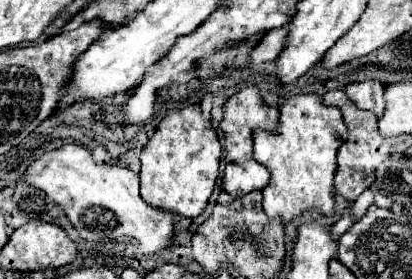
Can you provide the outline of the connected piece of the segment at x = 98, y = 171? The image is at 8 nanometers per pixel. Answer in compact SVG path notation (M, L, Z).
M69 143L61 149L45 153L25 173L25 183L43 189L57 205L67 211L71 225L87 241L109 241L129 235L137 239L139 251L147 257L167 249L173 237L175 215L149 207L139 195L139 175L121 165L97 165L91 153Z

